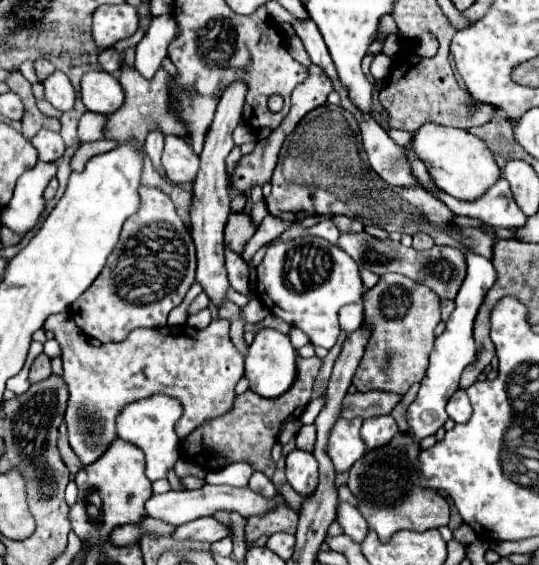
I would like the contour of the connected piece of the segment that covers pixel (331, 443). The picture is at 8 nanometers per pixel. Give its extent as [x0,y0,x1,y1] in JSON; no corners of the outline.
[326,418,364,472]

